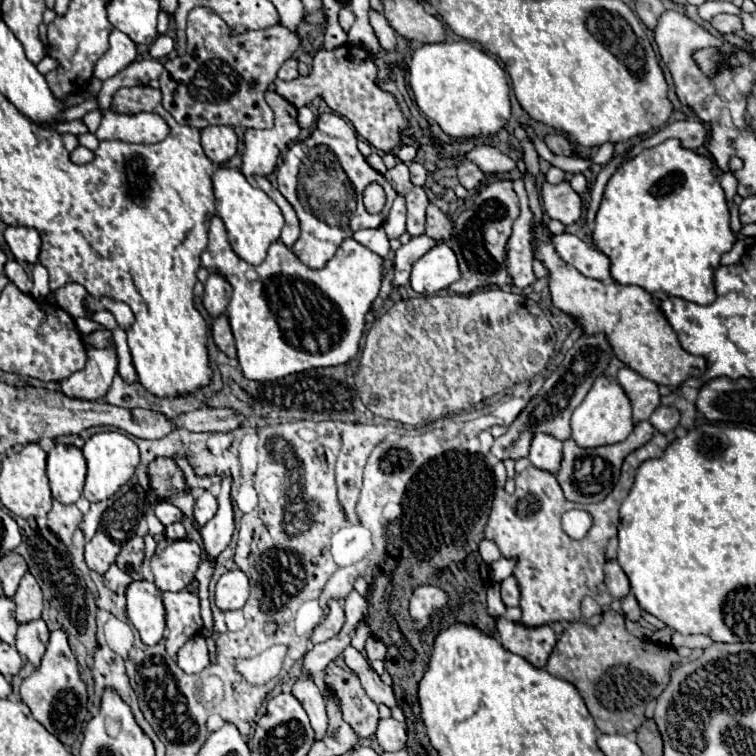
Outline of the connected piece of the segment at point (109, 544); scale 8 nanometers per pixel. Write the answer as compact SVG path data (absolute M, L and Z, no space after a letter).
M103 530L95 534L89 542L87 542L87 548L85 548L85 560L87 560L87 566L99 574L105 574L107 568L115 562L117 554L119 554L119 544L107 536Z

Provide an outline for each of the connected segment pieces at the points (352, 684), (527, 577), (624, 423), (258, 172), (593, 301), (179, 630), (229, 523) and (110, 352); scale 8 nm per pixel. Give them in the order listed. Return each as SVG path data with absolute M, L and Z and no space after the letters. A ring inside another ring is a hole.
M327 666L325 684L339 698L343 718L353 726L357 736L363 740L373 736L379 722L379 710L377 704L365 694L355 672L341 666Z
M655 432L653 440L631 452L621 468L621 478L615 484L613 492L595 506L577 506L563 496L553 474L537 470L535 466L527 466L515 478L515 492L507 494L503 488L497 490L497 498L493 502L493 510L489 514L489 522L485 528L485 536L493 540L503 558L515 560L513 576L517 578L521 590L521 622L527 628L551 624L551 622L579 622L581 620L581 600L583 596L591 596L599 606L609 608L613 602L607 586L603 582L603 566L605 566L605 546L609 538L617 534L619 524L619 506L623 498L629 494L635 470L641 462L649 458L659 458L667 448L667 438ZM567 510L585 510L593 516L591 538L573 540L561 528L561 516Z
M599 376L581 402L581 406L575 408L571 416L571 438L581 446L581 448L597 448L605 444L617 444L623 442L629 432L633 430L633 420L631 420L631 402L627 400L623 388L619 388L619 382L611 376Z
M267 92L265 94L265 102L271 102L271 110L275 114L275 122L273 122L273 128L269 128L269 130L247 130L245 132L245 150L243 150L241 172L247 178L269 176L275 170L275 166L277 166L277 158L281 156L281 150L287 148L289 142L295 142L297 136L301 134L301 128L297 124L297 108L291 102L283 100L283 96L279 96L277 92Z
M541 228L533 230L535 238L535 256L545 262L551 276L551 296L553 304L573 316L587 334L595 334L603 330L613 346L615 356L625 362L631 370L641 376L663 384L663 386L679 386L687 378L703 376L707 362L701 356L693 356L685 352L677 340L675 330L663 316L653 296L647 294L639 286L621 286L621 284L603 284L601 280L591 280L579 274L571 264L563 262L555 252L549 238L543 238ZM699 366L699 368L697 368Z
M187 590L163 592L163 604L167 610L167 628L169 628L165 648L167 654L173 660L177 660L179 648L201 632L199 598L197 594L191 594Z
M225 476L221 482L221 492L219 492L219 510L217 514L203 526L201 538L205 542L205 550L209 556L215 560L229 544L231 534L235 530L233 526L233 504L231 504L231 478Z
M113 346L105 350L87 348L85 370L71 374L67 380L59 380L57 384L61 392L69 398L95 402L105 398L115 374L117 374L117 354Z

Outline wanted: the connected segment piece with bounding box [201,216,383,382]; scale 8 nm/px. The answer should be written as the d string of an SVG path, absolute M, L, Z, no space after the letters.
M213 216L209 244L201 254L201 264L207 270L223 274L233 286L227 316L245 378L261 382L277 380L309 368L347 364L357 356L359 340L365 330L365 314L381 290L381 256L353 238L347 238L325 268L311 270L289 246L273 242L263 264L255 268L257 280L249 282L249 264L231 250L225 232L223 220Z

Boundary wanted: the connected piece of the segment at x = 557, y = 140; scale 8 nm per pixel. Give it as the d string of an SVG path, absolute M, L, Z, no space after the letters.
M561 134L547 136L545 142L547 142L547 146L551 148L553 154L565 154L565 156L571 156L573 154L573 144L565 136L561 136Z

